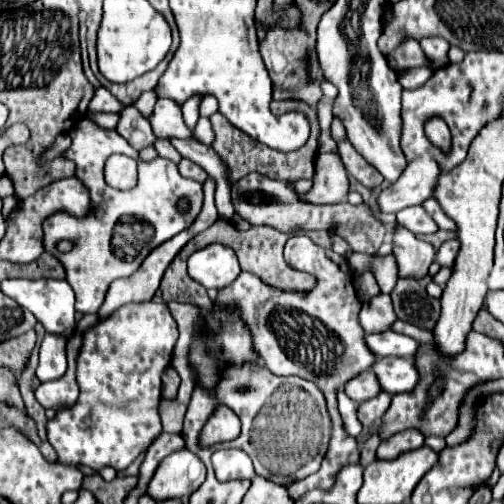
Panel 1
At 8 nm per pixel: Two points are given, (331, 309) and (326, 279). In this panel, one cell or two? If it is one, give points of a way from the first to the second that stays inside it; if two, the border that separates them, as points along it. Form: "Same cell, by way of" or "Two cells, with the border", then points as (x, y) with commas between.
Same cell, by way of (339, 292)

